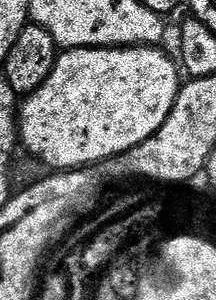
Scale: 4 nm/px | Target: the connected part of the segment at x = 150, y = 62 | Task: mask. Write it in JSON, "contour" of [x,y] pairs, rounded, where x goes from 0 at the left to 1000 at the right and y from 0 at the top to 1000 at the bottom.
{"contour":[[[579,153],[565,160],[324,160],[282,170],[259,190],[259,217],[231,247],[231,260],[213,260],[199,287],[125,323],[88,363],[83,453],[102,470],[106,490],[116,480],[194,543],[227,547],[227,563],[389,567],[426,553],[407,547],[444,547],[458,533],[486,533],[486,540],[514,537],[569,507],[602,503],[620,487],[676,473],[676,460],[713,450],[750,420],[750,407],[769,407],[769,393],[796,373],[815,317],[833,310],[843,290],[843,263],[833,267],[838,243],[824,237],[819,203],[801,190],[796,203],[769,177],[736,173],[741,167],[722,153]]]}

